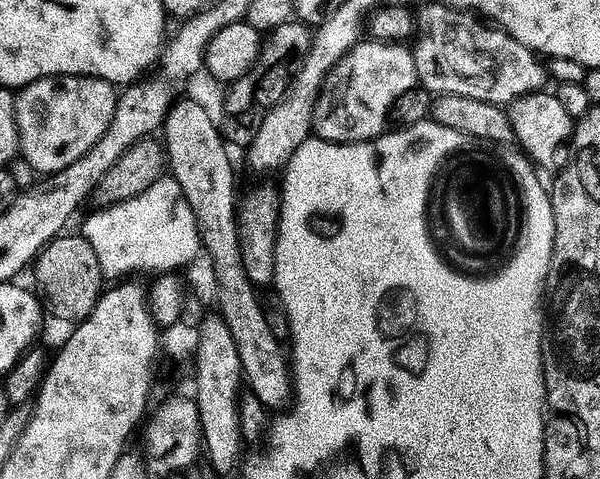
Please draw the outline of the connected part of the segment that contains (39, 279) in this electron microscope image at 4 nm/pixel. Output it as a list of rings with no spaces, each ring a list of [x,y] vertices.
[[[83,235],[60,236],[54,239],[39,255],[35,263],[35,283],[41,287],[39,295],[46,308],[52,313],[82,313],[88,315],[101,298],[105,278],[95,249]]]

